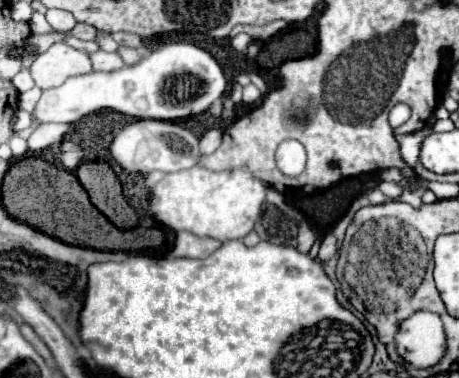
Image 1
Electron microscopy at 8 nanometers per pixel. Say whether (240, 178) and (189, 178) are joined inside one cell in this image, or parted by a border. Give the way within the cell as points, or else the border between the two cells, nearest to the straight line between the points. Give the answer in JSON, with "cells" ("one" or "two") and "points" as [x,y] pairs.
{"cells":"one","points":[[207,195]]}

